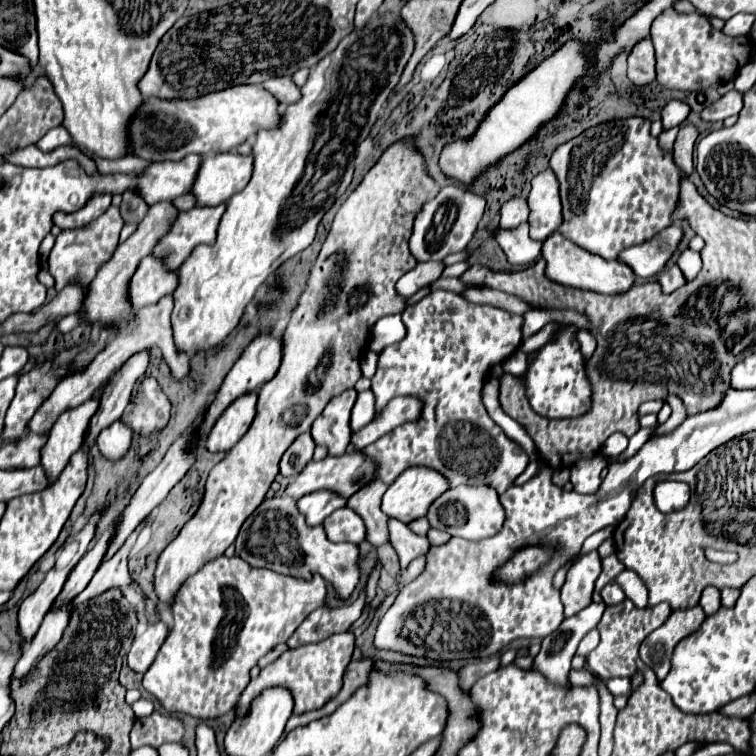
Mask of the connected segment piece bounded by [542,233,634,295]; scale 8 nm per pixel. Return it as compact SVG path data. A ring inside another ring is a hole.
M552 233L544 245L542 245L542 257L546 259L546 273L552 277L556 283L568 285L568 287L578 287L578 289L592 289L596 293L624 293L634 285L634 271L622 263L620 259L604 259L600 255L594 255L570 239L566 239L560 233Z

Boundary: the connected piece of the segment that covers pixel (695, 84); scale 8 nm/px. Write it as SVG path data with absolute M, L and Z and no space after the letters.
M672 7L664 9L652 23L650 41L654 43L656 55L656 81L666 89L680 89L680 91L700 91L710 85L720 85L736 77L736 73L750 61L752 57L752 43L746 37L728 37L722 31L716 31L704 17L678 13Z

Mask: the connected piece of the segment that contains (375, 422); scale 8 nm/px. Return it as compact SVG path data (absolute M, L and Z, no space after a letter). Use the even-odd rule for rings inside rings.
M394 397L366 427L352 433L350 443L356 449L364 449L370 443L378 441L380 437L388 435L392 429L410 421L418 421L420 415L422 415L422 401L418 397Z

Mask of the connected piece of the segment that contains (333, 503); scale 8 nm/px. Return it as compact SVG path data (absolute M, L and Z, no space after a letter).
M314 491L298 499L298 509L300 513L304 513L308 525L322 525L328 515L344 505L346 499L334 491Z

